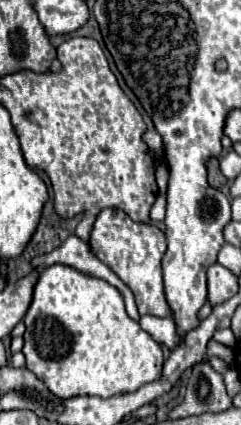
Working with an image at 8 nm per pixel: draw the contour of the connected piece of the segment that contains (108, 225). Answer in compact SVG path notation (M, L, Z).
M106 208L98 214L94 222L94 230L90 236L90 248L92 252L112 270L116 272L134 292L138 312L168 318L172 316L172 310L164 296L164 282L162 282L162 266L160 260L166 252L166 236L162 230L150 226L150 224L138 224L122 210Z

